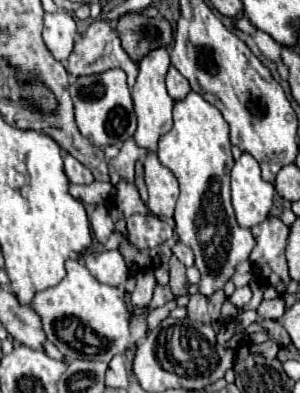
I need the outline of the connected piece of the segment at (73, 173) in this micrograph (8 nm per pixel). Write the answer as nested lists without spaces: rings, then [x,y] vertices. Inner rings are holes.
[[[64,153],[64,171],[66,171],[70,183],[92,183],[94,181],[90,169],[86,169],[78,159],[74,159],[68,153]]]

